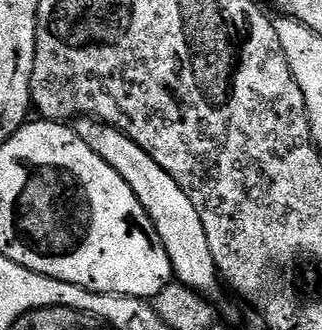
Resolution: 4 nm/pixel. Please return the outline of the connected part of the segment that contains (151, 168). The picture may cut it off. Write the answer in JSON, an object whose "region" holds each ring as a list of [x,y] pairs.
{"region":[[[79,119],[74,122],[73,128],[75,134],[85,143],[85,147],[97,151],[97,155],[101,155],[101,159],[105,159],[105,163],[109,163],[109,167],[113,167],[113,171],[117,171],[117,175],[121,175],[125,183],[129,183],[133,195],[137,195],[141,207],[145,207],[153,227],[157,227],[157,235],[161,235],[161,243],[171,260],[174,280],[196,291],[208,291],[207,289],[213,288],[215,280],[218,282],[221,274],[213,263],[213,251],[209,251],[209,239],[205,239],[201,215],[197,215],[197,207],[193,207],[189,195],[185,195],[185,191],[177,187],[173,175],[157,167],[157,163],[149,154],[141,151],[141,147],[137,147],[131,139],[112,125],[104,125],[102,121],[94,119]]]}

